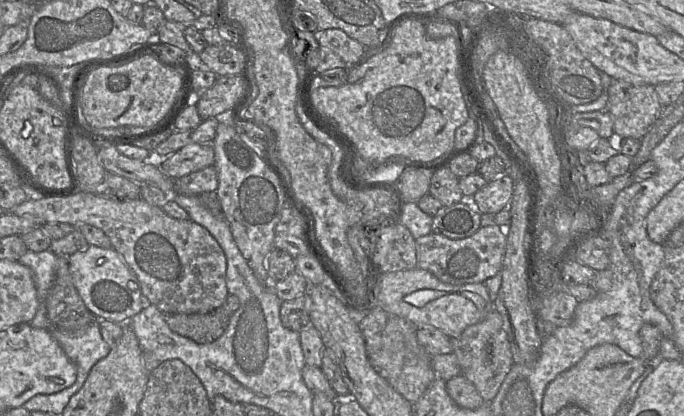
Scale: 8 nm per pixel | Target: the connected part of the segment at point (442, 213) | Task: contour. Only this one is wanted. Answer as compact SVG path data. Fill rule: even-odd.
M464 197L451 206L443 206L433 217L432 233L441 234L450 239L463 239L475 234L481 227L481 214L476 210L473 197Z

